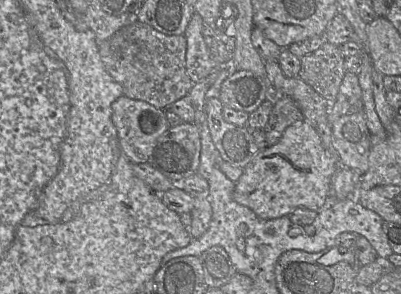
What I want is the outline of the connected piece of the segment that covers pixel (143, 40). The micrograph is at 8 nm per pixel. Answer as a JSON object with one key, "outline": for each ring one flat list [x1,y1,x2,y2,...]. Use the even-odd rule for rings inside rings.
{"outline":[[138,20,125,27,126,30,123,34,126,41,121,53,115,53,112,50,109,40,99,42,99,54,106,71,122,86,123,95,134,100,147,102,160,109,166,109,175,101,188,95,193,87,193,82,186,70,187,42,184,34,166,35]]}

